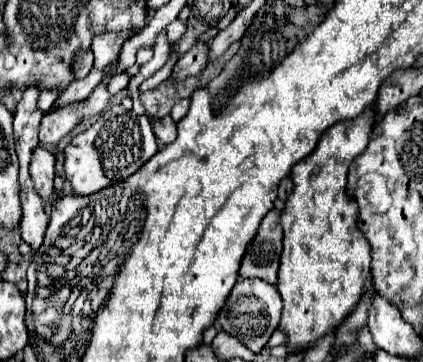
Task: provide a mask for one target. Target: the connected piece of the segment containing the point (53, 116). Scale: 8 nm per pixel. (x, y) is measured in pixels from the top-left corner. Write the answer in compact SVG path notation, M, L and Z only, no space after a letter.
M104 78L102 84L98 84L94 88L90 98L86 98L82 102L72 102L56 112L44 114L42 124L40 124L40 142L44 146L56 146L66 134L70 134L70 130L78 122L102 112L110 100L110 94L106 90L108 82L110 82L110 78Z

